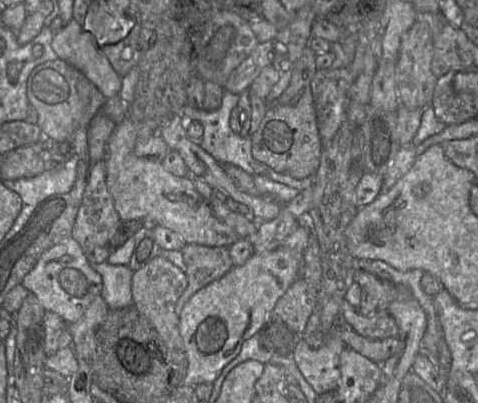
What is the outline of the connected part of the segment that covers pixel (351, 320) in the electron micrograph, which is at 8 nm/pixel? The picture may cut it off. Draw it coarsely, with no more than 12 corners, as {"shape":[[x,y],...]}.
{"shape":[[341,303],[340,317],[357,334],[374,340],[397,337],[388,311],[363,315]]}

